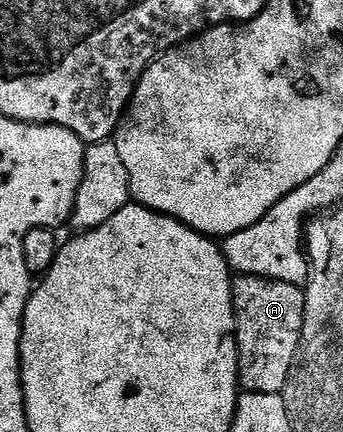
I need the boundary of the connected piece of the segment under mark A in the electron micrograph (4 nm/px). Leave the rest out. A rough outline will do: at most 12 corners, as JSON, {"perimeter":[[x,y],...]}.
{"perimeter":[[233,279],[238,385],[280,395],[304,289]]}

